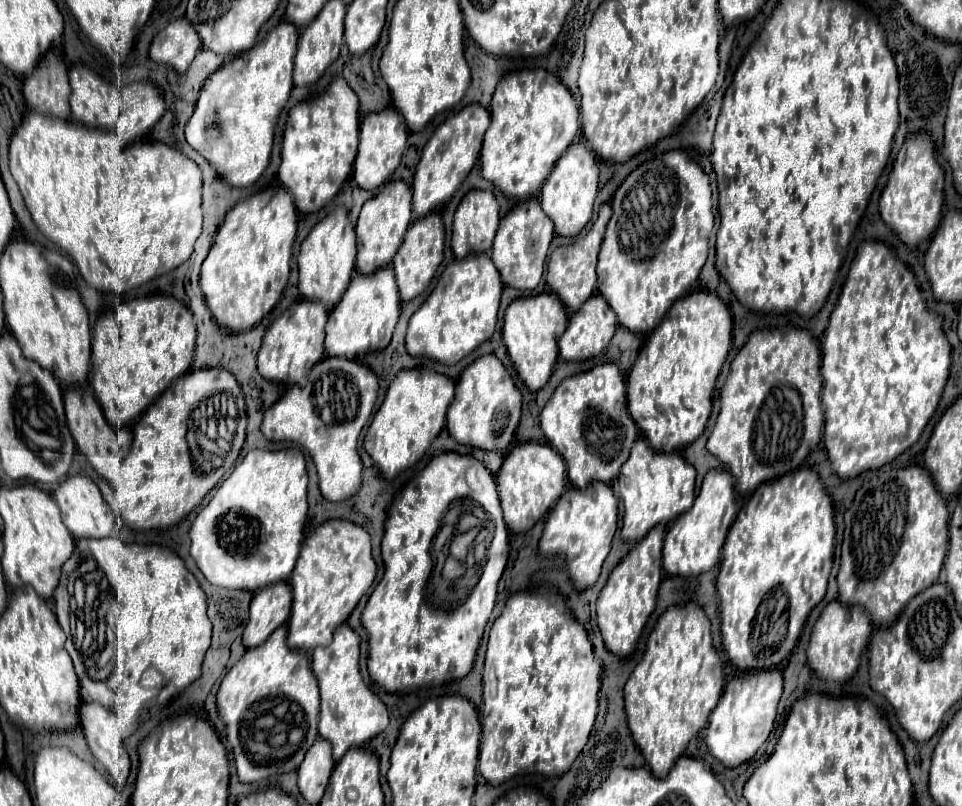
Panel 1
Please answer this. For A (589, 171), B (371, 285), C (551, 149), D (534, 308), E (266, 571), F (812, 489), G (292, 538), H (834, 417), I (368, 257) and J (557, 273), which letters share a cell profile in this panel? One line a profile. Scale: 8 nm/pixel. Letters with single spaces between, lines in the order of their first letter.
A
B
C
D
E G
F
H
I
J

